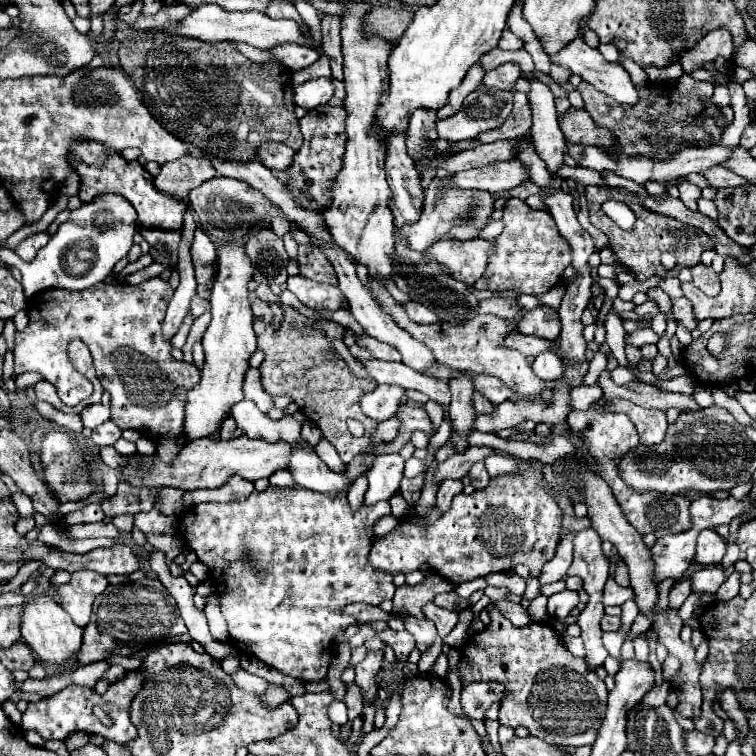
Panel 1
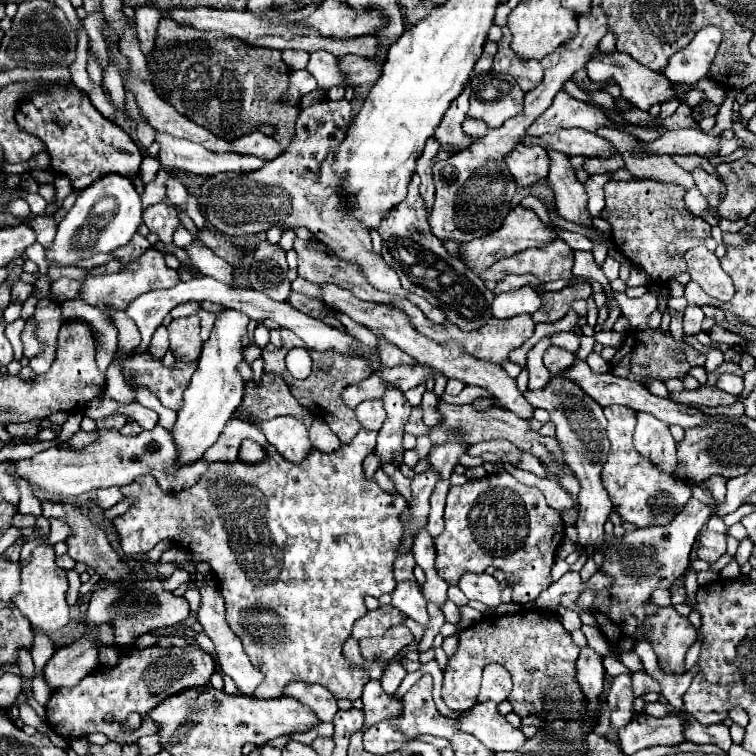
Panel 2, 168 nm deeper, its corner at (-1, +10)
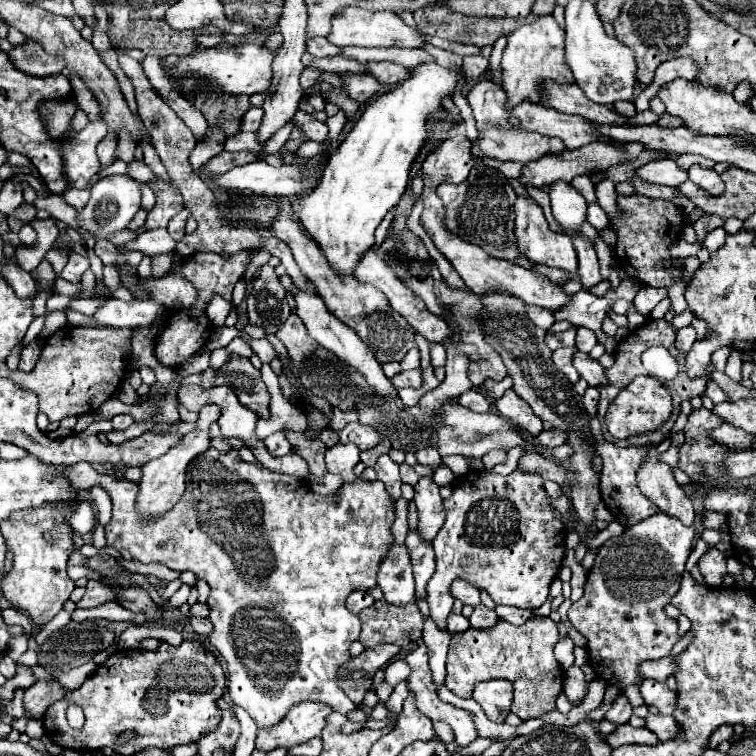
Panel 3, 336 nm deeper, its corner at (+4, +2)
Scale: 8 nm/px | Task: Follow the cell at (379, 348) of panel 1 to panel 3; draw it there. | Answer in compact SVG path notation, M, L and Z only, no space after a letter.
M415 368L415 370L403 370L403 372L395 374L395 376L391 378L391 382L395 384L397 390L399 390L399 388L405 388L405 386L413 386L413 388L417 388L417 386L423 384L421 368Z

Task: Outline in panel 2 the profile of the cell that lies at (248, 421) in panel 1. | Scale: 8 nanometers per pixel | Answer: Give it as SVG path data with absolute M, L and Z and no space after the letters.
M280 416L260 424L266 440L276 446L276 450L290 462L300 462L312 448L308 438L308 428L292 416Z

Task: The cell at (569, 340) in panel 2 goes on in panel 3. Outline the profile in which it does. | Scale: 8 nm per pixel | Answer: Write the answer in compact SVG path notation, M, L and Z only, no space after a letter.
M581 350L575 352L573 364L575 364L577 372L581 374L581 378L587 380L589 386L599 386L599 384L603 384L603 380L607 380L603 366L597 360L593 360L589 354L581 352Z

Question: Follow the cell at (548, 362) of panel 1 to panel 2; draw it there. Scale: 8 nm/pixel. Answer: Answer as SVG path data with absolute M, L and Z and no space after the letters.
M550 346L546 352L544 352L544 366L552 372L552 374L560 374L564 370L568 370L572 364L574 364L576 356L568 350L562 350L558 346Z

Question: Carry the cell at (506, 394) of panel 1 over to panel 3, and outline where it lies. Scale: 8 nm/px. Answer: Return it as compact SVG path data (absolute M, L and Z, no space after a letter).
M333 408L333 418L331 418L331 422L329 422L329 428L333 428L333 430L341 430L345 424L355 422L355 420L359 420L359 416L355 416L355 410L351 410L351 412L343 412L341 408Z

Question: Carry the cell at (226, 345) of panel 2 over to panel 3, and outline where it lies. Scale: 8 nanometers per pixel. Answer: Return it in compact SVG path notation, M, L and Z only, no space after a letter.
M205 404L205 406L201 406L201 410L197 414L199 414L199 418L195 422L195 430L193 432L183 436L181 442L175 444L173 448L169 448L163 456L159 456L159 458L155 458L155 460L151 460L151 462L141 466L143 478L139 482L139 498L137 498L139 502L137 502L137 508L139 508L139 512L143 516L163 514L183 496L183 492L185 492L185 474L187 474L189 462L209 448L209 426L219 420L221 408L217 404Z

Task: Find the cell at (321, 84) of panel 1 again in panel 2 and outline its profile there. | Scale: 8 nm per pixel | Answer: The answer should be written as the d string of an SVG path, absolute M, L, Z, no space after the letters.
M342 56L340 68L344 68L348 82L354 86L374 84L382 74L382 64L378 64L374 58L364 56Z

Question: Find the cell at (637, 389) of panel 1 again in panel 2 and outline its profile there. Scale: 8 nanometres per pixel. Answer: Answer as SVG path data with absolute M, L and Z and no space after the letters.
M702 386L698 390L684 390L684 392L672 392L672 398L680 404L698 404L698 406L732 406L738 398L732 394L722 392L720 388Z

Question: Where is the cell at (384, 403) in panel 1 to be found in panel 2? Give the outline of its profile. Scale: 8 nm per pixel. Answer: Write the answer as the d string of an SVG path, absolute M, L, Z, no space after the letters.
M368 400L360 406L356 406L356 418L366 430L380 430L386 418L386 412L382 408L382 400Z

